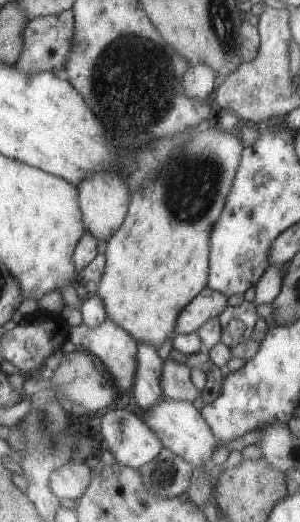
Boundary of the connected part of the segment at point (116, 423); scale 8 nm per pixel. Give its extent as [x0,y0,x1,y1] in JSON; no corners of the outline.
[101,409,164,469]

